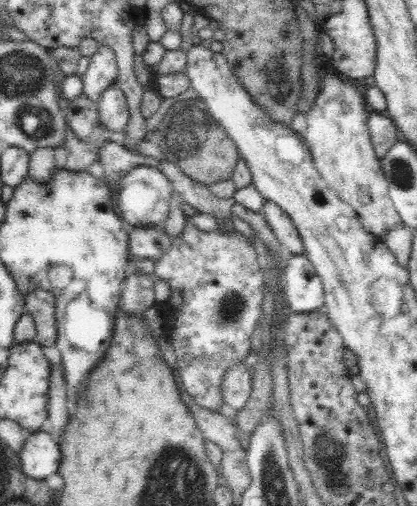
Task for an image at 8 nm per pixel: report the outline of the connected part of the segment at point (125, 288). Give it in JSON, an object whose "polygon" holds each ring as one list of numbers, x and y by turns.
{"polygon":[[128,271,122,284,119,313,141,317,149,307,155,305,154,280,155,277,150,274]]}

